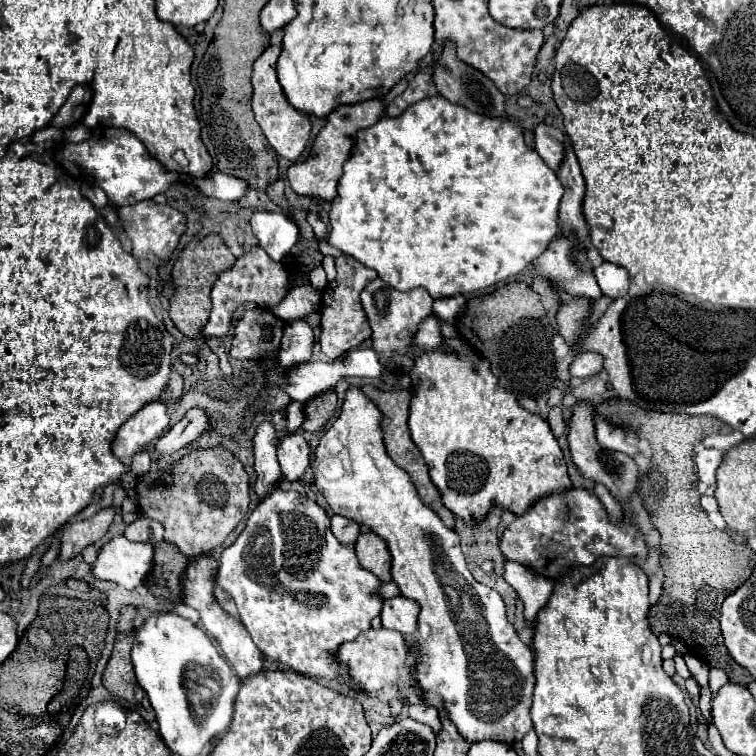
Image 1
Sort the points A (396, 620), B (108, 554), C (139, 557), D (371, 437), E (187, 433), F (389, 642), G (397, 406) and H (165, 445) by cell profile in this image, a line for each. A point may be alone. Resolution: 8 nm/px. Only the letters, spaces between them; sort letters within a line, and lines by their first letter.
A
B C
D
E H
F
G

